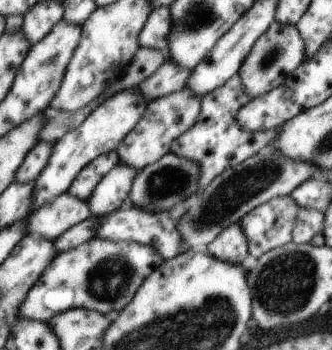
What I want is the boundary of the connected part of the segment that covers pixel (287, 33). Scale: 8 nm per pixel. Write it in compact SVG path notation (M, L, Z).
M273 20L266 32L254 41L236 75L245 95L248 98L256 98L264 96L289 81L293 70L305 59L305 41L296 25L282 24Z

